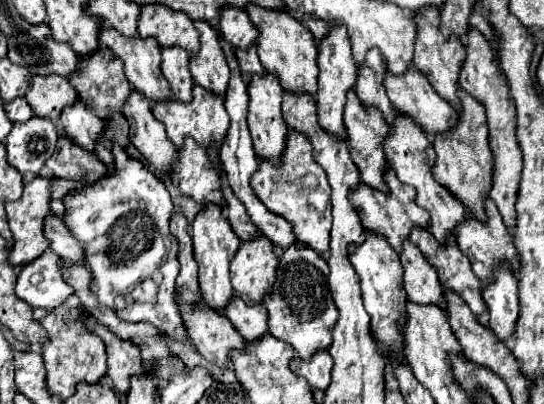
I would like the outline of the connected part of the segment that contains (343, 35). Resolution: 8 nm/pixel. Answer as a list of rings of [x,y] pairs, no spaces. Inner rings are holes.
[[[331,26],[331,34],[319,42],[319,92],[317,92],[317,116],[319,124],[327,134],[345,140],[345,124],[343,124],[343,110],[347,104],[347,92],[355,88],[357,80],[357,66],[351,58],[351,46],[347,38],[347,30],[343,26]]]

